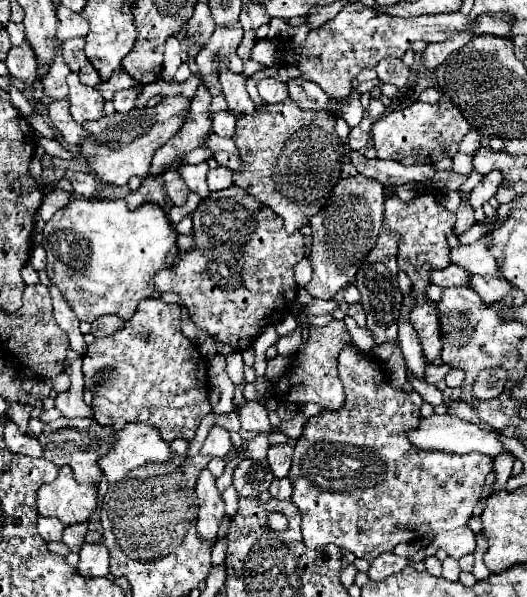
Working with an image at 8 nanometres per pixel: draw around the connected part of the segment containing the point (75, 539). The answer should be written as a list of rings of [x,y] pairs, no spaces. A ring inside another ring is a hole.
[[[86,522],[86,524],[76,524],[76,526],[66,526],[62,542],[64,542],[72,552],[80,552],[80,546],[82,546],[82,542],[84,542],[84,534],[86,534],[88,530],[90,530],[90,522]]]

